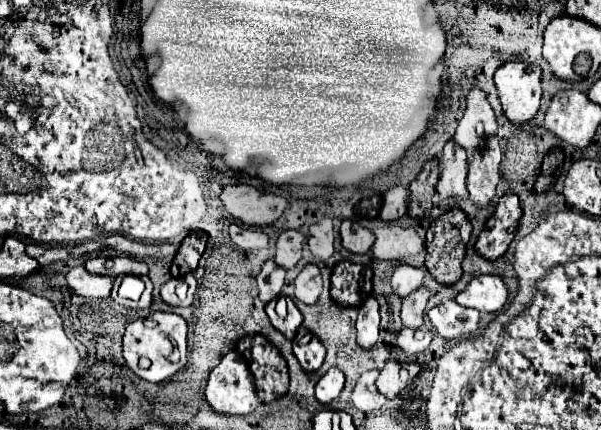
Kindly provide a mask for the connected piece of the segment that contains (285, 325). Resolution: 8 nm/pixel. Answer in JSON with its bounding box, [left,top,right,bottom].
[266,300,302,340]

